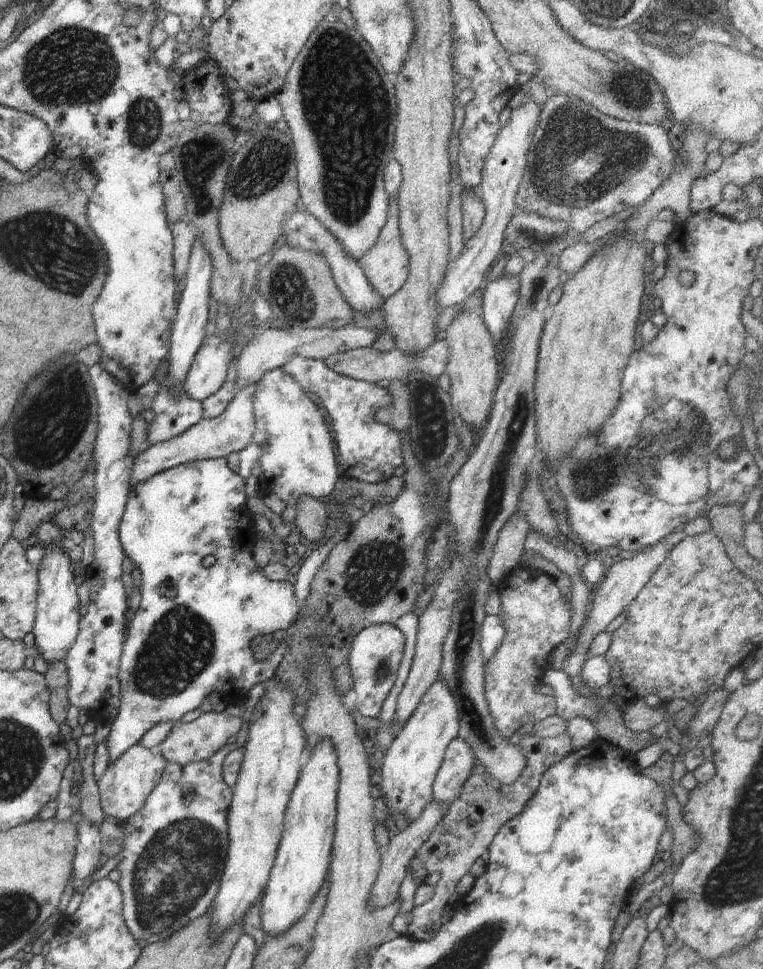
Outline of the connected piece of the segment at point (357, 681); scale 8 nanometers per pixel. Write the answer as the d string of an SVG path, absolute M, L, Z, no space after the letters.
M373 624L363 628L354 638L349 652L353 690L356 694L355 714L377 718L382 706L396 682L404 648L404 633L393 624Z

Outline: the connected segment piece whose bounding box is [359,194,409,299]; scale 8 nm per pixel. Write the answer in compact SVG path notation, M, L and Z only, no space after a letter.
M398 194L396 198L392 198L389 202L389 212L387 213L388 222L384 224L384 227L380 230L376 244L374 244L359 261L366 279L370 282L374 290L376 290L376 294L379 294L383 299L388 299L390 296L393 296L404 286L409 272L408 254L400 239L397 199Z

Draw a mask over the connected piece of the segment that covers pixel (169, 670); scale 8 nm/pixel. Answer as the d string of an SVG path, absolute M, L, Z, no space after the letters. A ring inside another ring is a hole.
M226 458L210 459L202 461L193 461L185 463L170 470L160 472L152 478L148 478L146 482L140 482L131 488L128 494L127 504L125 507L124 515L118 526L118 537L124 555L132 560L137 568L140 569L142 580L140 590L142 591L142 600L140 602L139 611L136 612L134 620L127 628L126 641L123 645L122 657L120 660L120 672L118 679L121 685L120 706L118 708L118 714L116 718L111 722L110 734L106 740L106 746L108 746L108 762L116 762L120 759L120 756L124 755L124 752L128 751L128 748L135 746L144 737L144 734L160 724L160 722L172 722L176 723L180 721L180 718L191 712L192 710L199 709L202 700L212 692L212 690L221 689L224 692L223 700L230 704L236 704L237 699L244 700L249 693L252 686L257 684L269 684L274 676L274 672L270 670L270 666L256 666L256 660L253 658L253 652L250 650L250 642L257 636L270 637L272 633L278 630L287 630L292 626L292 622L299 614L300 608L295 601L294 586L288 581L270 581L262 574L262 568L256 564L257 556L255 553L248 549L244 544L244 536L242 530L240 530L240 518L242 513L247 508L247 496L245 494L245 480L237 474L234 474L228 464ZM206 556L214 556L216 562L210 568L204 568L202 566L202 560Z

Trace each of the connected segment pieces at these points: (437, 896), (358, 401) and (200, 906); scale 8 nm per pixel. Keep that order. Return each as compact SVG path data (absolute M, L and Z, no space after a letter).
M570 734L554 737L523 736L518 740L520 750L524 752L527 763L518 780L510 786L494 780L488 771L477 769L463 784L460 796L449 807L446 816L432 831L428 840L420 846L416 857L420 857L428 874L438 872L440 878L434 884L434 896L427 902L415 906L409 916L408 936L412 940L429 941L437 935L443 925L440 921L442 910L448 906L450 896L457 892L459 880L470 872L470 868L492 844L500 829L522 812L526 802L535 796L540 779L550 765L560 762L572 752Z
M292 356L284 366L280 366L280 370L292 376L305 393L316 395L320 404L326 408L338 446L341 477L382 482L393 476L396 468L404 464L400 434L394 428L376 422L374 418L378 408L392 406L392 394L387 389L375 383L337 374L319 359Z
M250 722L242 723L234 744L226 744L214 752L208 760L188 762L184 766L167 763L160 782L148 794L144 806L126 818L121 824L124 838L120 854L114 856L118 861L116 870L120 871L120 891L122 892L122 917L126 927L141 949L162 942L182 930L192 920L203 916L212 905L218 893L220 878L226 863L228 849L228 806L232 801L231 789L222 777L222 766L228 754L236 748L242 748L248 735Z

